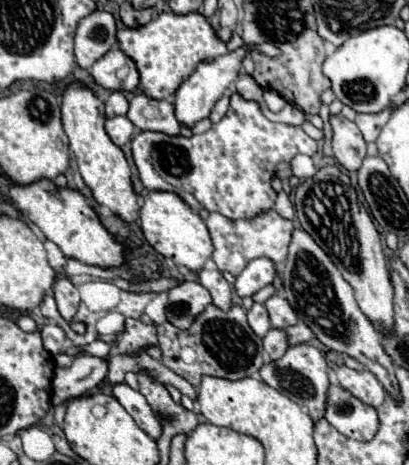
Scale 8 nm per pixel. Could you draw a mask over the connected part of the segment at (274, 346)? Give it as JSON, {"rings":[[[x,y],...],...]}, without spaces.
{"rings":[[[269,330],[267,336],[263,338],[263,348],[271,360],[279,360],[285,354],[285,350],[289,348],[289,344],[285,340],[285,332],[283,330]]]}

